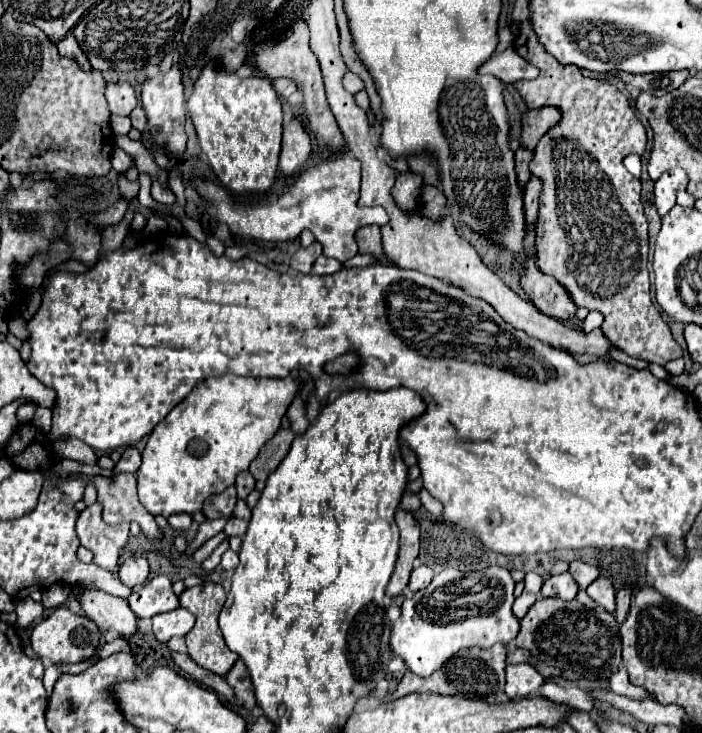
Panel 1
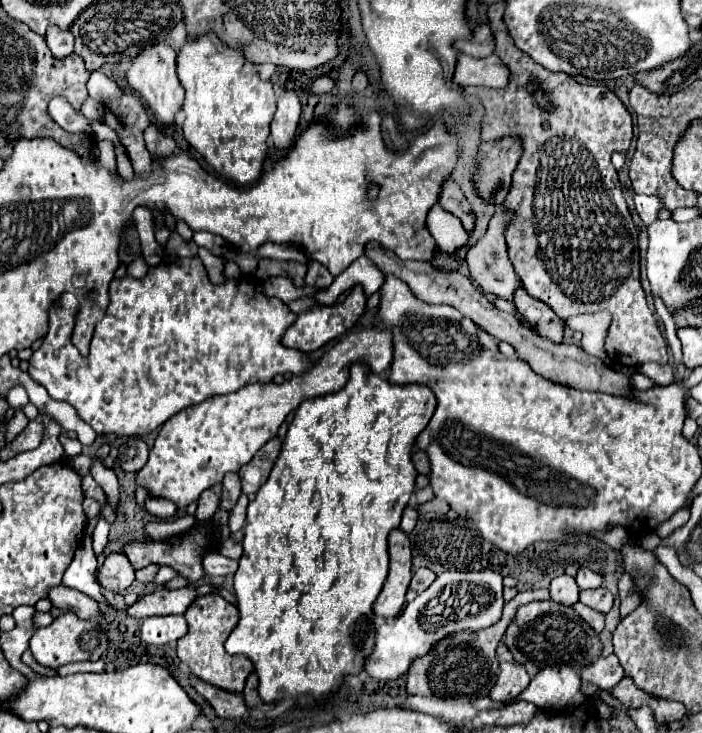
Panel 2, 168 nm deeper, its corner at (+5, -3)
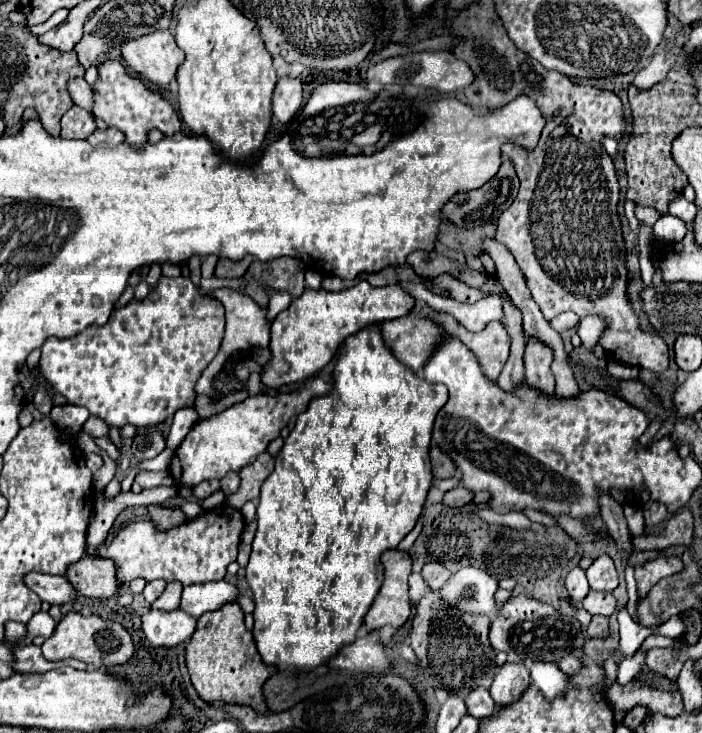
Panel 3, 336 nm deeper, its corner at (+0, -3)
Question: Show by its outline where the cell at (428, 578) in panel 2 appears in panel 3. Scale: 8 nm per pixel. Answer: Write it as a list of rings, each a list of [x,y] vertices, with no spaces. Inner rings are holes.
[[[430,562],[430,564],[424,566],[422,576],[424,576],[426,584],[430,586],[430,590],[440,590],[440,588],[444,586],[444,582],[446,582],[452,574],[450,574],[442,564],[438,564],[438,562]]]

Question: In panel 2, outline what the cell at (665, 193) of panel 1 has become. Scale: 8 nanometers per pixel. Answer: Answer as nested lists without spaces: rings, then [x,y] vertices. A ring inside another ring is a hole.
[[[635,196],[635,210],[641,218],[643,224],[651,224],[657,220],[657,212],[659,212],[659,200],[653,200],[653,196]]]

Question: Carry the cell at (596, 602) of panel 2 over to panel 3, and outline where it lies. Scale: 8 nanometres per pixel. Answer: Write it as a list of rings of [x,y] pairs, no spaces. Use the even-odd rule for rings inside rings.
[[[590,590],[588,596],[582,600],[582,606],[590,614],[612,616],[616,612],[616,598],[614,598],[612,592],[596,592],[596,590]]]

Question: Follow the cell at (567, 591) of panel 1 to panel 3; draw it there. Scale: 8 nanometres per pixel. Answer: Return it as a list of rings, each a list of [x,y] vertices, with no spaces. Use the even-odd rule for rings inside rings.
[[[578,566],[568,572],[568,576],[564,578],[564,586],[566,586],[566,590],[568,590],[568,594],[574,602],[582,602],[584,596],[588,594],[588,590],[590,590],[584,570],[578,568]]]

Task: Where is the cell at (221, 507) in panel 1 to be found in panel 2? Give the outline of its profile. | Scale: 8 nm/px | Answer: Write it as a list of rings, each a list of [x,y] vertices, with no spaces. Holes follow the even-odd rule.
[[[215,484],[199,496],[199,504],[197,504],[197,512],[195,512],[197,520],[213,518],[213,514],[219,510],[219,492],[221,492],[221,484]]]

